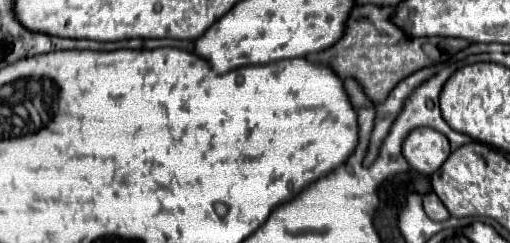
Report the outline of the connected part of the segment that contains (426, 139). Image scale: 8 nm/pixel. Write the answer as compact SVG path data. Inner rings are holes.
M420 127L406 137L402 153L414 171L422 175L432 175L444 165L452 151L450 141L442 133L428 127Z

